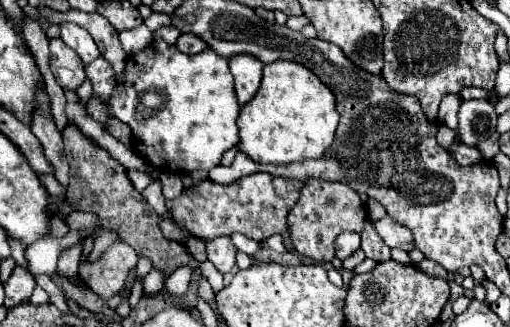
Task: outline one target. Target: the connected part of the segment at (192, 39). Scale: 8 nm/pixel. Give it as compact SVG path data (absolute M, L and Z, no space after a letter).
M181 35L179 39L177 39L177 49L179 51L183 51L183 53L199 53L199 51L203 51L207 45L199 39L199 37L195 37L195 35Z

